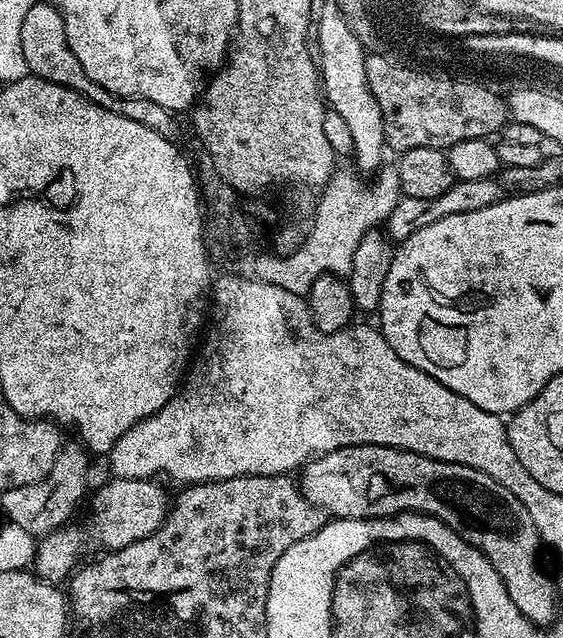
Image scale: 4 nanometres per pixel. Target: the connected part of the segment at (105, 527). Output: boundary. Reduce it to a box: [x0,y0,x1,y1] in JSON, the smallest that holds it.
[33,478,169,582]

